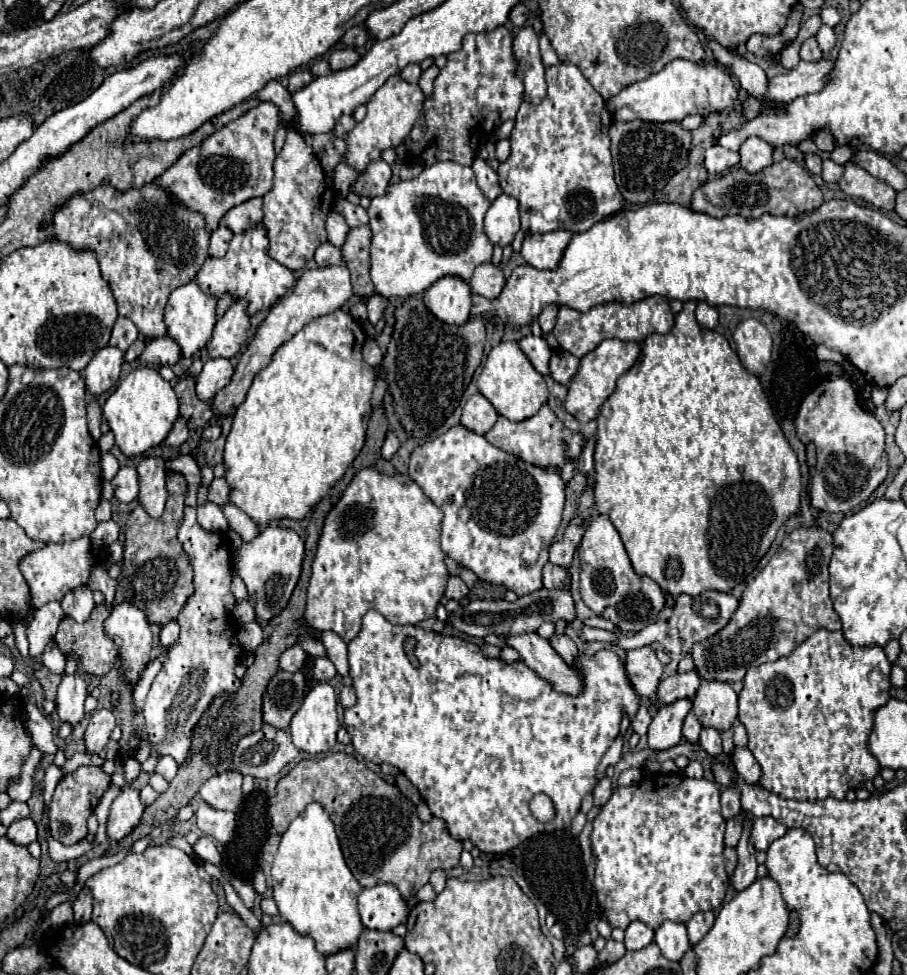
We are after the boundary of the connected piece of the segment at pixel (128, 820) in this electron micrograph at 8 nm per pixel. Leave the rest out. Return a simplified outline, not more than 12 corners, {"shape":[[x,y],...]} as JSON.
{"shape":[[124,785],[110,809],[108,837],[120,841],[140,823],[138,791]]}

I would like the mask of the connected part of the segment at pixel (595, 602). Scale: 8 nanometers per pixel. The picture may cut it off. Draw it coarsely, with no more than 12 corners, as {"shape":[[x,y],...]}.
{"shape":[[606,515],[578,545],[580,593],[624,633],[658,621],[656,581],[632,569]]}

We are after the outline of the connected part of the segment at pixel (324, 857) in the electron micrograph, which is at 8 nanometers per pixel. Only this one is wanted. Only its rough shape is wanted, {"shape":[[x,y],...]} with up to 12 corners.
{"shape":[[310,803],[272,863],[280,917],[324,957],[356,947],[362,887]]}

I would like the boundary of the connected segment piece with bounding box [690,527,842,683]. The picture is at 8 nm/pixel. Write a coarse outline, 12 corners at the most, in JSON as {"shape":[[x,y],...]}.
{"shape":[[794,529],[728,625],[690,655],[742,681],[814,631],[842,629],[832,535]]}

